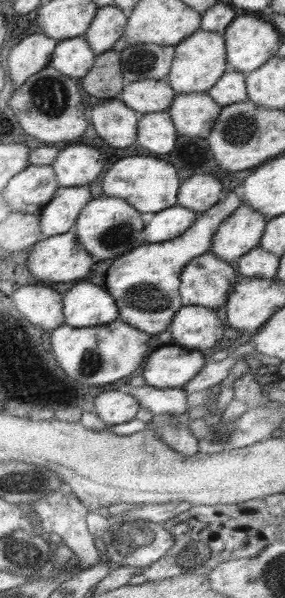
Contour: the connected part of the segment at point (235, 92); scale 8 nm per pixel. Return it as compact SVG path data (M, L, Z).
M228 68L207 93L223 107L249 99L245 74Z

